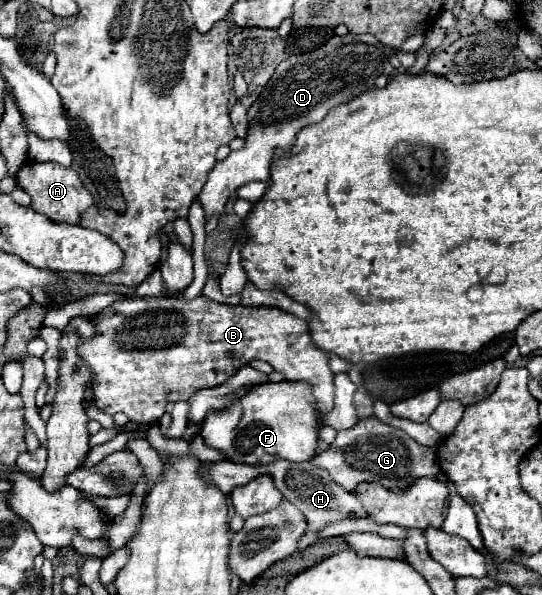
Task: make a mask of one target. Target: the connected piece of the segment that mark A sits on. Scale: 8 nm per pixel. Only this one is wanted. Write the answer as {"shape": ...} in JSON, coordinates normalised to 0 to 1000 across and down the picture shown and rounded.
{"shape":[[[50,269],[31,296],[31,313],[46,319],[57,329],[57,350],[72,360],[83,360],[98,373],[124,373],[124,376],[146,376],[149,363],[172,346],[172,333],[161,323],[161,316],[149,309],[142,289],[135,282],[116,282],[101,272],[65,272]]]}

